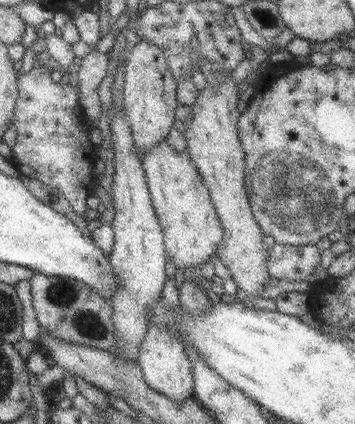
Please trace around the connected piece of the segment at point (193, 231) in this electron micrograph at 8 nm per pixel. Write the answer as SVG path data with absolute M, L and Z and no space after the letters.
M162 140L160 144L154 145L145 152L143 165L152 206L154 206L156 216L163 228L168 260L172 259L176 268L186 270L186 268L195 267L198 269L200 264L204 264L212 254L215 254L215 250L223 239L223 228L212 203L212 198L210 198L210 192L204 186L202 175L190 158L188 150L177 151L168 144L167 140Z

